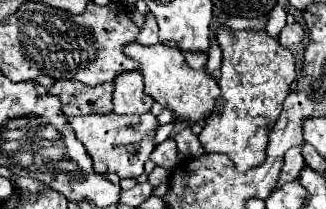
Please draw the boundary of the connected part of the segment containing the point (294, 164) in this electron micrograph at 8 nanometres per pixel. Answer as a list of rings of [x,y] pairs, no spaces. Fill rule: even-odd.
[[[301,147],[289,149],[289,151],[285,153],[285,165],[283,165],[283,169],[281,169],[279,185],[297,179],[303,167],[305,167],[305,159],[303,159],[303,155],[301,155]]]

